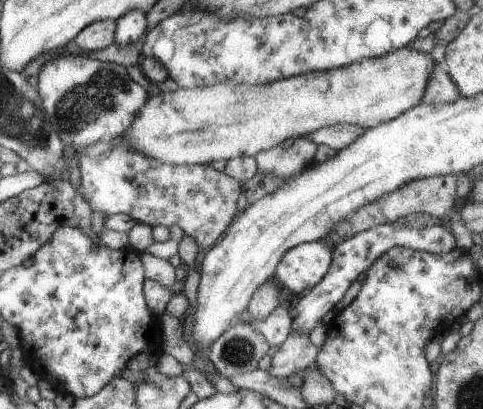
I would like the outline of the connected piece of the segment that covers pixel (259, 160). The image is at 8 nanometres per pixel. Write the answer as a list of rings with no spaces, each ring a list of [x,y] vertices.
[[[302,136],[296,138],[291,147],[287,147],[287,149],[277,145],[259,151],[253,157],[257,170],[263,171],[265,175],[286,179],[298,175],[305,168],[310,167],[313,164],[315,151],[315,143],[311,143],[307,137]]]

